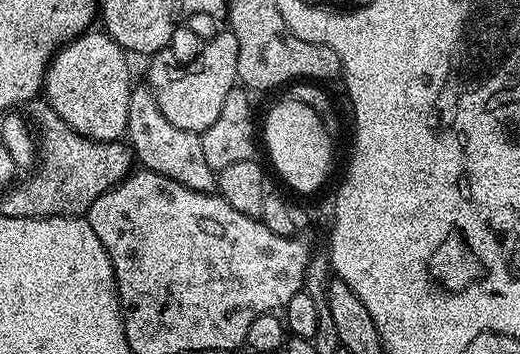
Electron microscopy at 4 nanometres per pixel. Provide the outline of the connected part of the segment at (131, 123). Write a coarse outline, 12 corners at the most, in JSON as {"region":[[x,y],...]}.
{"region":[[134,86],[125,130],[131,155],[192,191],[217,172],[196,131],[171,125],[148,86]]}

